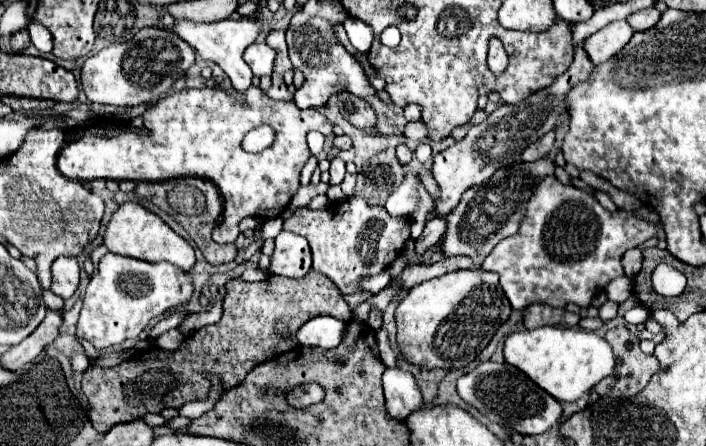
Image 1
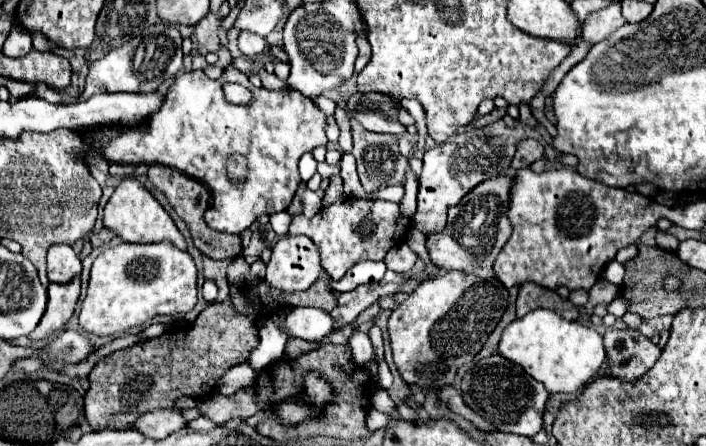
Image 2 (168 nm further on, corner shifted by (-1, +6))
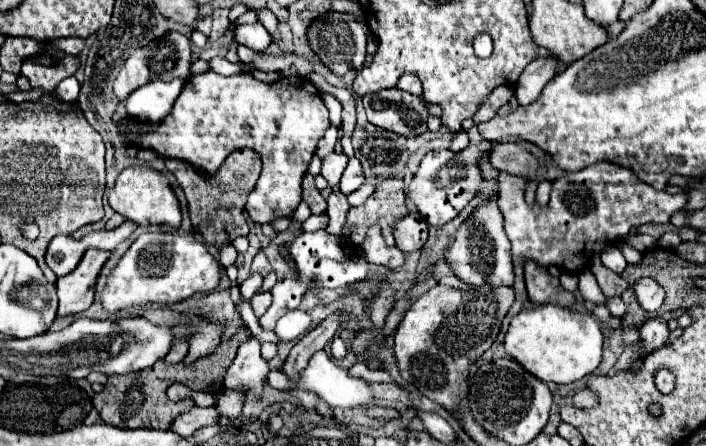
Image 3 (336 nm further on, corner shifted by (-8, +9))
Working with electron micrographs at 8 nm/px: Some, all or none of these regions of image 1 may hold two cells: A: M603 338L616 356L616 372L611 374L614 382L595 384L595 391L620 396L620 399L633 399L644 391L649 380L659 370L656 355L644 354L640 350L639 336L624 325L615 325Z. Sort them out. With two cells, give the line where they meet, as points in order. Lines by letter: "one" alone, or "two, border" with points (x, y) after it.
A: one

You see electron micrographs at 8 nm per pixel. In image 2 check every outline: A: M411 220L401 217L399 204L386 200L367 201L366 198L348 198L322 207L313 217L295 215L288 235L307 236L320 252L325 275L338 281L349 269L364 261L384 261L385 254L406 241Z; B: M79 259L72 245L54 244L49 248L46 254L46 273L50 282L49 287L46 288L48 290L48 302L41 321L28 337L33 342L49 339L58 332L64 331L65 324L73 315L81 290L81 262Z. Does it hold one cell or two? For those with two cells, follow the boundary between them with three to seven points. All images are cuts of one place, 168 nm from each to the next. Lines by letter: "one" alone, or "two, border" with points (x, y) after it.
A: one
B: two, border (79, 275), (75, 275), (64, 283), (50, 283)

